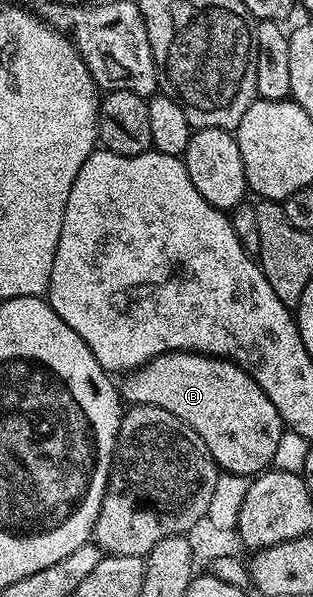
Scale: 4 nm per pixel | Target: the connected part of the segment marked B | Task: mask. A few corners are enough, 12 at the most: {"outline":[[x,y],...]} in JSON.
{"outline":[[169,351],[120,383],[230,475],[273,464],[284,424],[230,359]]}

